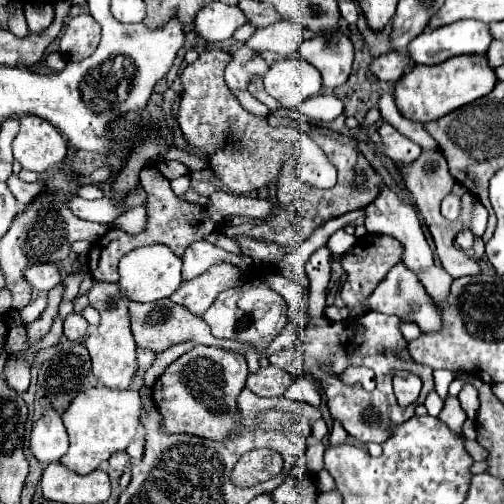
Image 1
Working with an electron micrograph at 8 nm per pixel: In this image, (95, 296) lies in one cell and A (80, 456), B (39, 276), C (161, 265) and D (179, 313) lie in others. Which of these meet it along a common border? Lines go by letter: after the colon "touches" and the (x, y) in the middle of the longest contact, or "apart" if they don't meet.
A: touches (112, 388)
B: apart
C: touches (122, 292)
D: touches (129, 325)

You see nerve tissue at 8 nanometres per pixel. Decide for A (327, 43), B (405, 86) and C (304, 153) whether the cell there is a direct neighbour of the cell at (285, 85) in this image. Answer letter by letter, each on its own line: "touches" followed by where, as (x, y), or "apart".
A: touches (314, 67)
B: apart
C: apart

